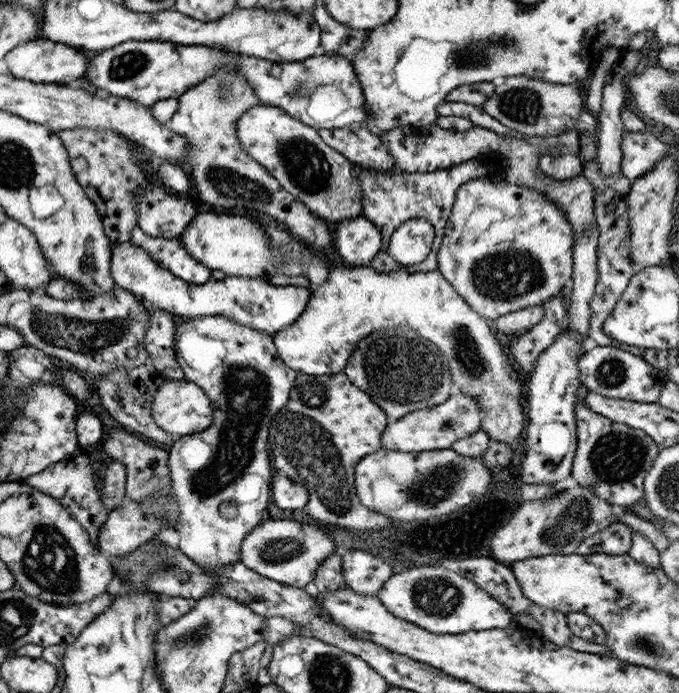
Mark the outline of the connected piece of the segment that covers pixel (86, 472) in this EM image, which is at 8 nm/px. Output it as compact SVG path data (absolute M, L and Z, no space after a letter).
M81 451L69 456L68 462L54 462L38 473L31 474L23 479L25 484L44 492L47 497L53 498L60 506L67 509L67 512L81 525L81 528L89 535L91 544L96 547L96 536L99 527L107 519L108 512L101 505L98 490L95 489L95 482L91 477L91 467L86 454Z

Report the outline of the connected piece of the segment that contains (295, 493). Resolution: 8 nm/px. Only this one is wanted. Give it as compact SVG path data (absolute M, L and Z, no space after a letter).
M274 472L270 480L271 500L277 508L295 511L302 509L307 504L309 494L302 486L295 484L287 477Z

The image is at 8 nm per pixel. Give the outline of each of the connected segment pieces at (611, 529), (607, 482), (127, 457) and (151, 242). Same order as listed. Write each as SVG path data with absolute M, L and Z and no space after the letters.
M613 523L579 543L575 553L583 556L593 553L625 554L630 547L631 531L633 530L626 524Z
M578 388L576 394L575 424L576 424L576 447L572 458L570 476L577 482L578 486L583 488L588 486L592 493L601 501L608 503L614 508L625 508L638 502L643 498L642 482L647 474L659 447L654 440L647 436L642 430L631 428L630 426L613 422L600 414L595 414L587 410L584 404L584 391Z
M125 430L105 432L98 447L111 456L113 461L120 462L125 467L126 497L131 501L138 502L151 496L165 496L165 493L171 492L167 448L150 445L148 441Z
M135 226L129 233L129 242L139 246L143 252L151 258L151 260L158 262L158 266L168 270L173 276L180 278L184 282L199 285L211 280L210 270L205 266L197 263L187 252L181 247L179 240L167 240L163 238L150 238L145 236L141 230Z

